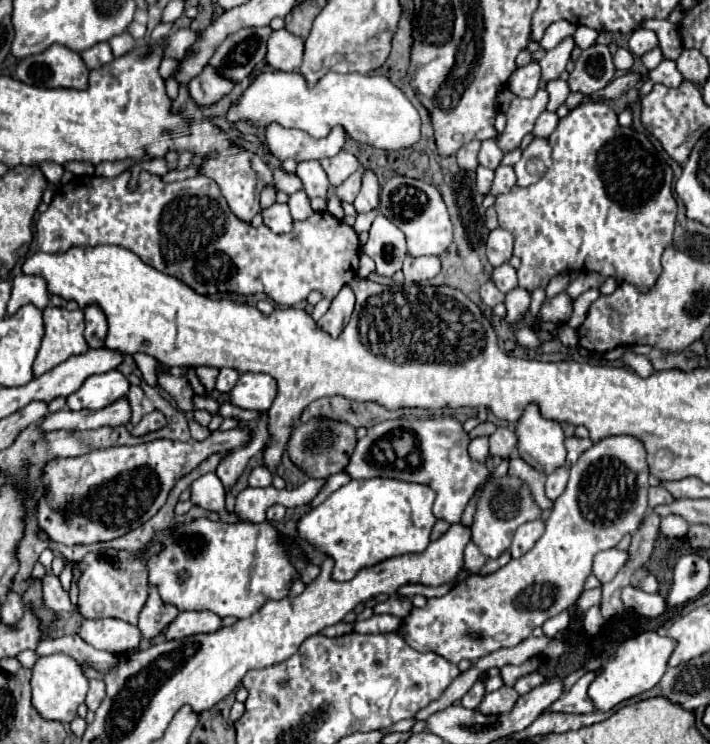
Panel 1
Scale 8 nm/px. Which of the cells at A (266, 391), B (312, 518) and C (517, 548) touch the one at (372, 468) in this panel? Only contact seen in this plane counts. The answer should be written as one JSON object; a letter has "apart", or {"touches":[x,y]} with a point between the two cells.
{"A":"apart","B":{"touches":[406,481]},"C":"apart"}

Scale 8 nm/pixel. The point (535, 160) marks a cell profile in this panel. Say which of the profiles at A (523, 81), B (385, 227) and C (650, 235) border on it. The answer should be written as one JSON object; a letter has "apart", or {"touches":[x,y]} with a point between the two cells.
{"A":"apart","B":"apart","C":{"touches":[545,171]}}

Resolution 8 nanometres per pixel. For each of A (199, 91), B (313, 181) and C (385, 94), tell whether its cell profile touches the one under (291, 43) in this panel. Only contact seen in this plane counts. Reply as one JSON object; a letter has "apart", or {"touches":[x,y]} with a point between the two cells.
{"A":"apart","B":"apart","C":{"touches":[286,70]}}

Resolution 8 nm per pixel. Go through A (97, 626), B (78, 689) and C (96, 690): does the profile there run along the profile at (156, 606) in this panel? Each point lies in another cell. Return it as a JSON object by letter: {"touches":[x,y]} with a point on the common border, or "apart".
{"A":{"touches":[140,631]},"B":"apart","C":"apart"}

